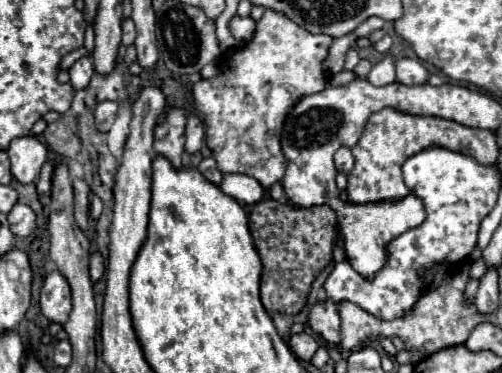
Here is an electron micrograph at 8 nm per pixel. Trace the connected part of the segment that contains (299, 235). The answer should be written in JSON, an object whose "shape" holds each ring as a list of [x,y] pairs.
{"shape":[[[263,198],[251,208],[249,214],[249,230],[255,242],[255,248],[263,262],[261,274],[261,302],[269,314],[289,314],[295,316],[307,304],[307,274],[315,274],[315,268],[325,268],[333,260],[333,246],[335,239],[335,212],[327,205],[311,206],[311,208],[293,208],[293,204],[281,204],[273,198]]]}

